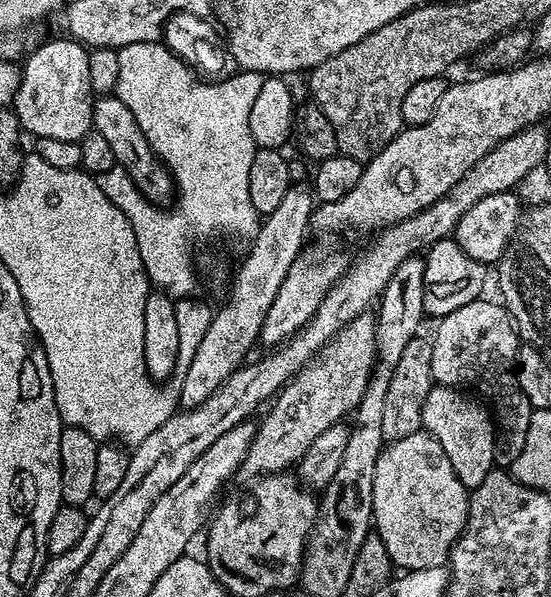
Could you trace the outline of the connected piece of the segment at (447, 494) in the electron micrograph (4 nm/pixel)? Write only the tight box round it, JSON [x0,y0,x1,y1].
[372,429,469,571]

